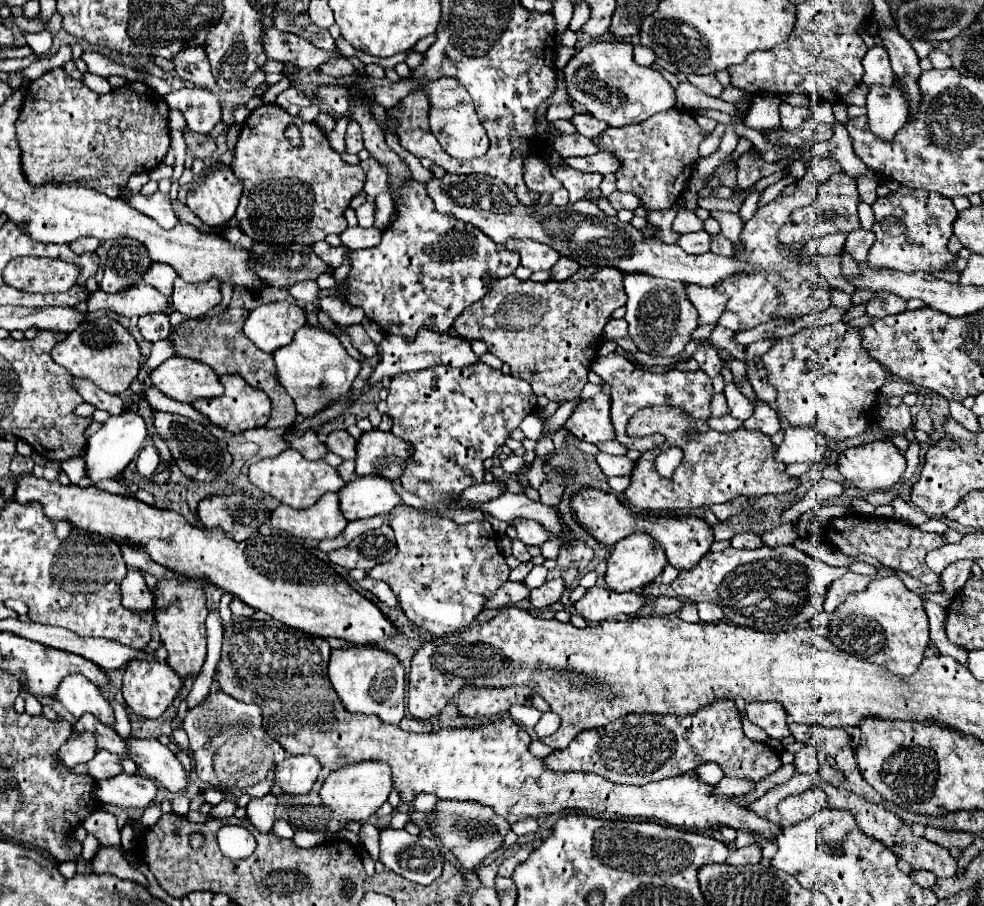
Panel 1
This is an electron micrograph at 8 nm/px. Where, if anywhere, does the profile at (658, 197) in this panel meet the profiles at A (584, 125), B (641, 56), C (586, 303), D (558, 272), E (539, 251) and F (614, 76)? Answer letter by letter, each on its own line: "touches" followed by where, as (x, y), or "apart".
A: touches (600, 133)
B: apart
C: apart
D: apart
E: apart
F: touches (643, 120)

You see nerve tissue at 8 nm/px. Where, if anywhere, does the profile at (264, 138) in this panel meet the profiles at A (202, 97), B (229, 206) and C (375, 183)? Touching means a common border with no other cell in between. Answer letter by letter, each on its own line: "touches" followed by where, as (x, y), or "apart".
A: apart
B: touches (242, 188)
C: touches (365, 175)

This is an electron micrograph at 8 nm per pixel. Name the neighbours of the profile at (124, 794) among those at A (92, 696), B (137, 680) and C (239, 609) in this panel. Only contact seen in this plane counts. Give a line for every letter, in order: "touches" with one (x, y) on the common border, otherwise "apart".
A: apart
B: apart
C: apart

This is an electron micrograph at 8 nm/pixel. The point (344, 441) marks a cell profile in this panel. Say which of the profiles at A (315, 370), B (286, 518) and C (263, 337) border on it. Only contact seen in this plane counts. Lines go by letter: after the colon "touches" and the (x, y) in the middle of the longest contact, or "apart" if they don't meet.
A: apart
B: apart
C: apart

